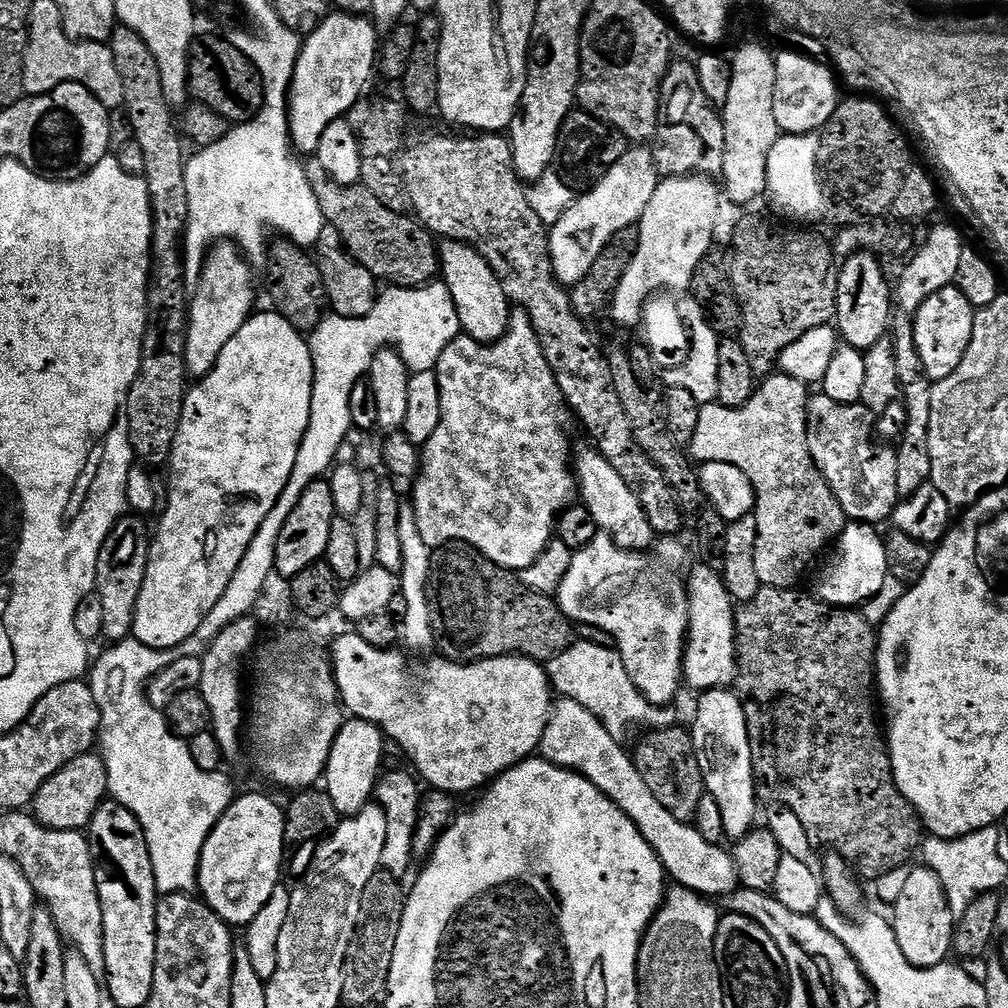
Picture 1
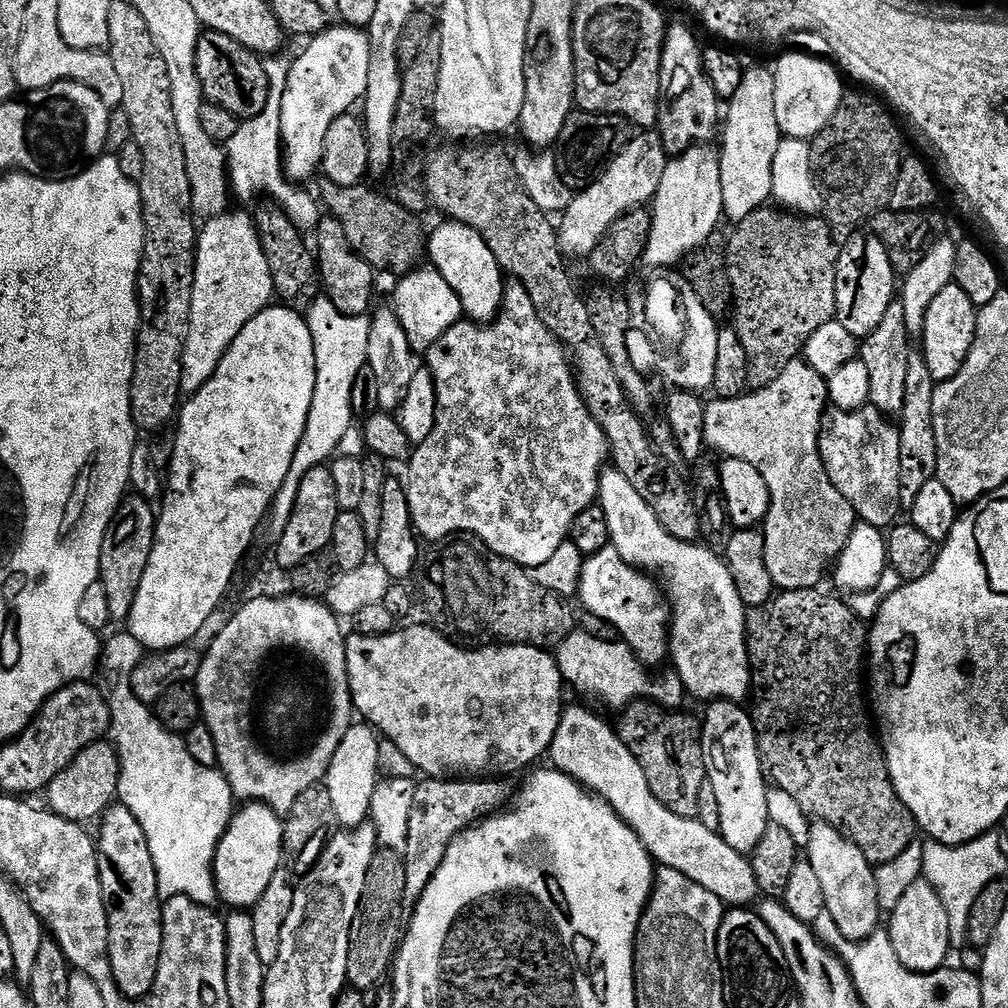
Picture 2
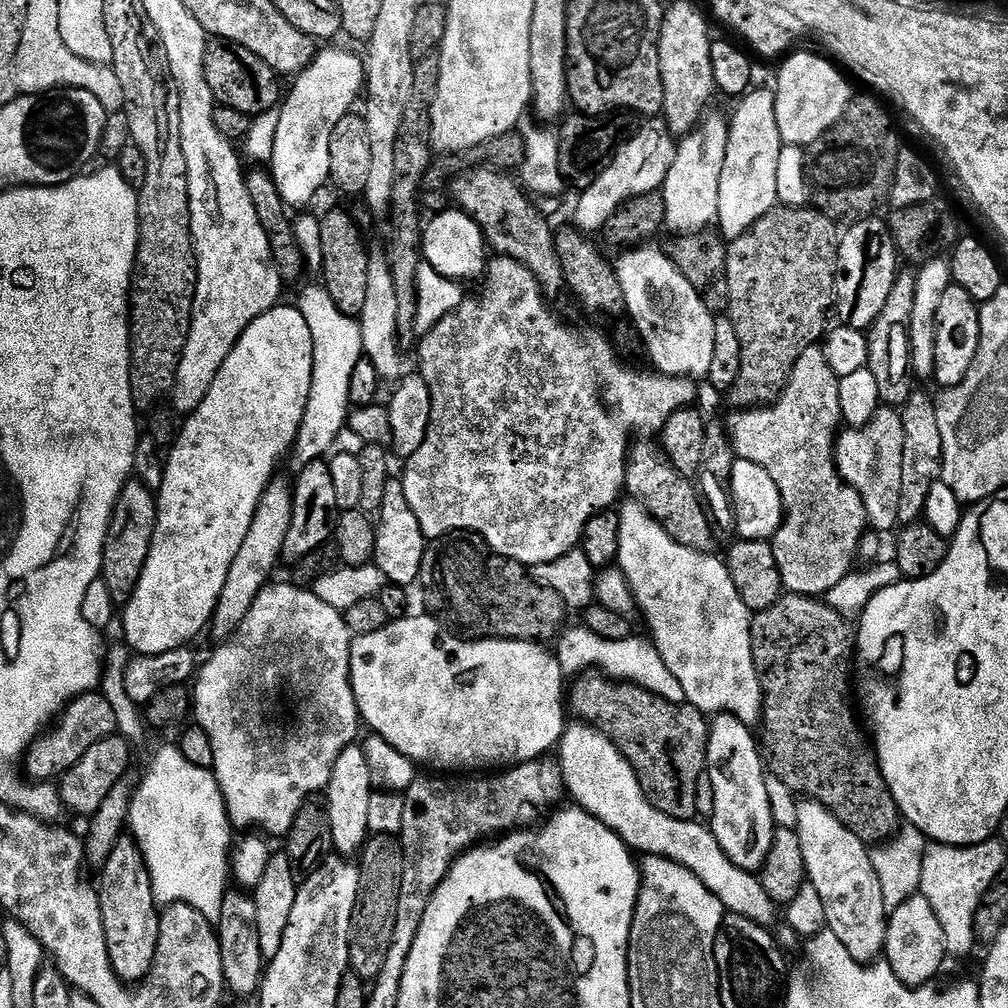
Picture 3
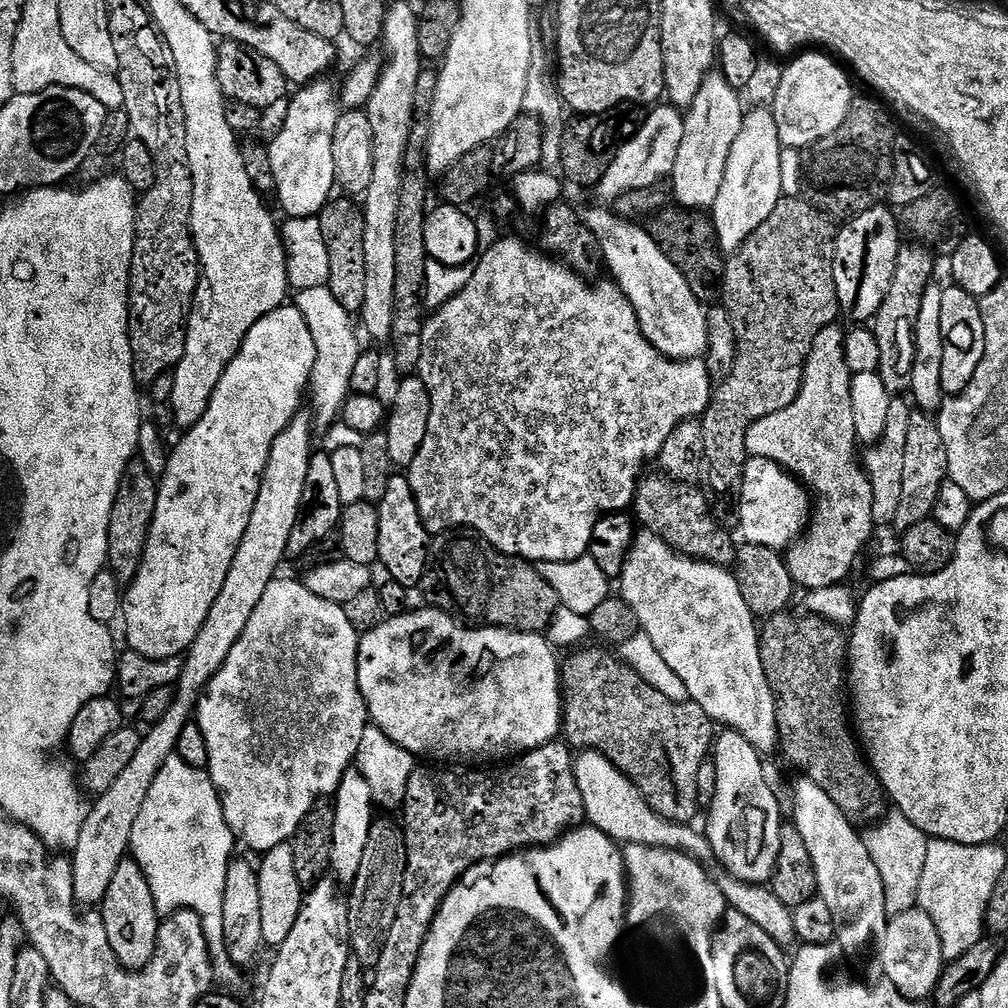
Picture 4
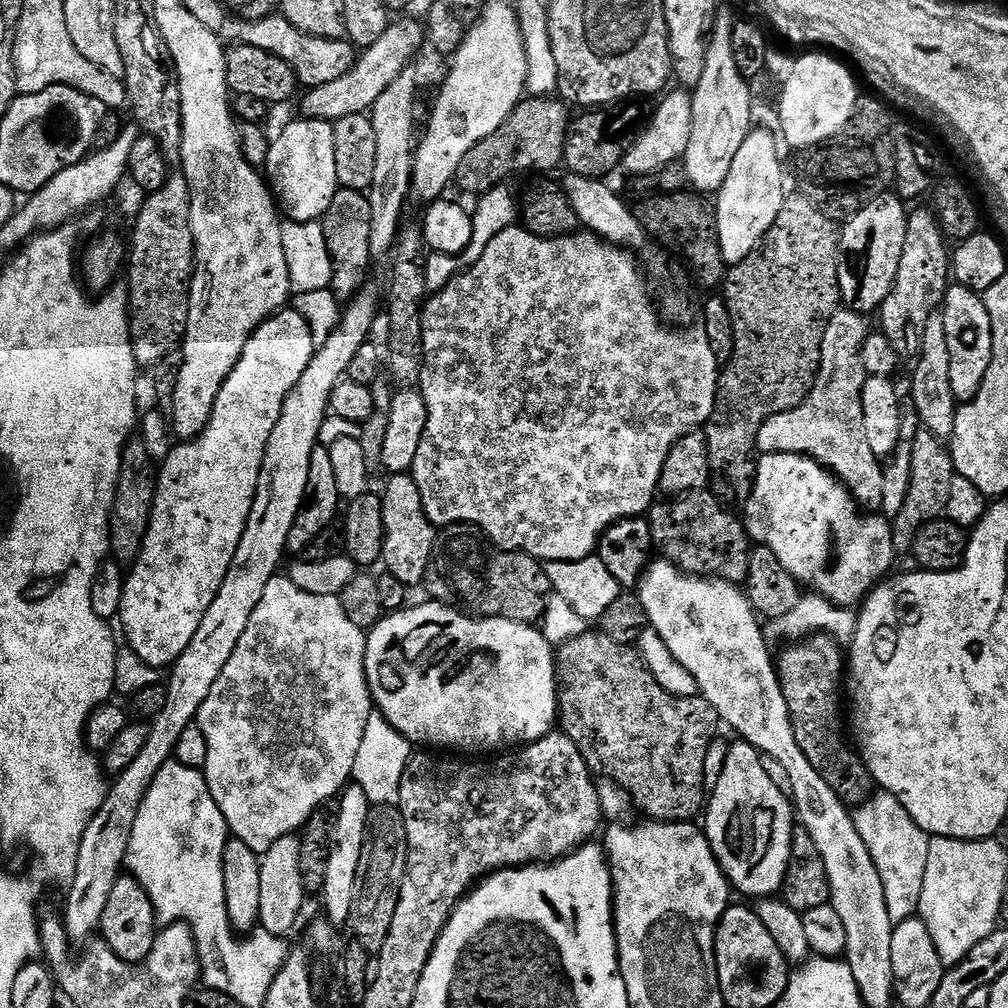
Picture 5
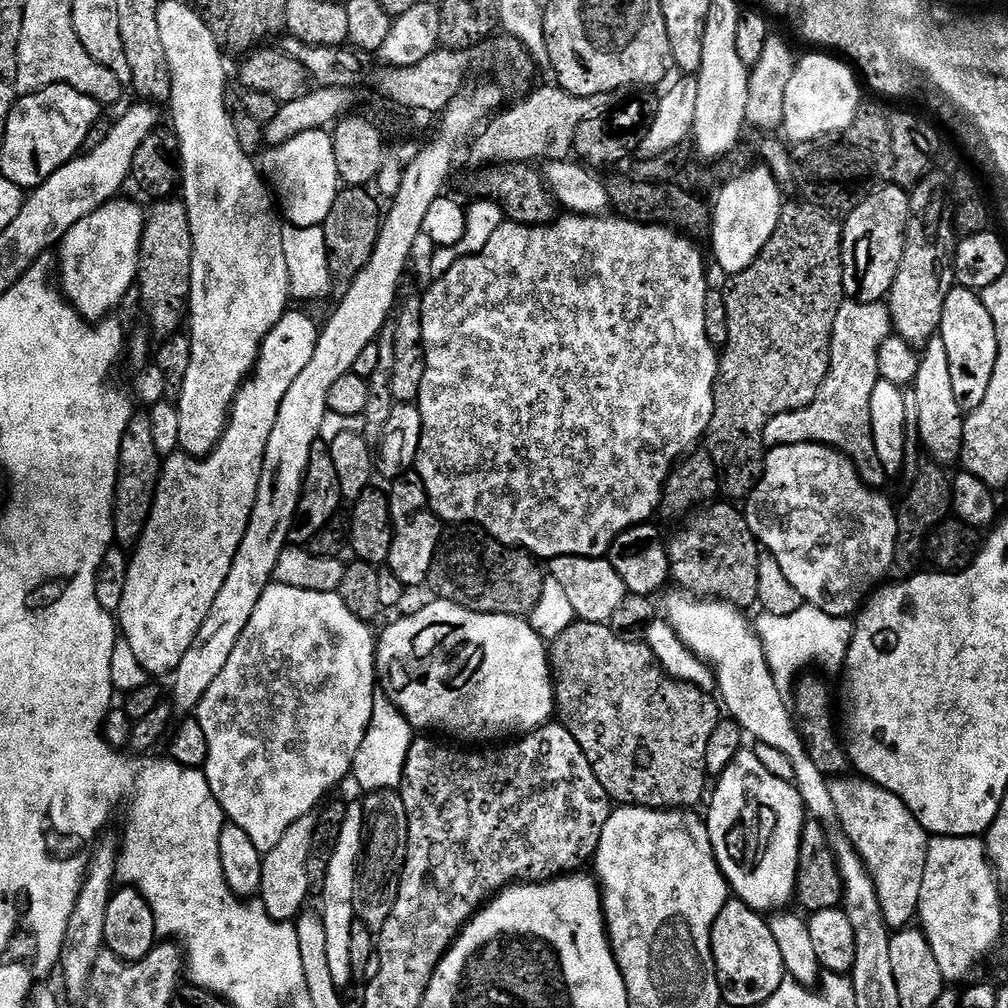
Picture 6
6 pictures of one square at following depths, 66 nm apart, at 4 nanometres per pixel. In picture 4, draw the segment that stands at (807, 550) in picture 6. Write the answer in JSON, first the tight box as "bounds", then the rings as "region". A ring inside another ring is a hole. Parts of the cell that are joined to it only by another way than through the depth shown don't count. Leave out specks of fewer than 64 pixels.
{"bounds":[739,456,810,550],"region":[[[749,456],[744,463],[744,482],[739,489],[740,504],[744,507],[744,537],[749,544],[784,550],[800,539],[810,520],[807,487],[791,472],[785,472],[766,458]]]}

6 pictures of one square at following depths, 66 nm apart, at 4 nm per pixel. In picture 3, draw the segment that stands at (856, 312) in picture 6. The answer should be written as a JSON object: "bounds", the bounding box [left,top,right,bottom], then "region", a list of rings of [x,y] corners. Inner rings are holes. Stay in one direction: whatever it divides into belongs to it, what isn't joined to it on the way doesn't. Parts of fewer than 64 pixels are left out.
{"bounds":[727,347,869,597],"region":[[[823,347],[807,348],[802,350],[802,358],[798,358],[784,391],[767,406],[737,411],[727,428],[733,453],[739,459],[758,462],[758,466],[765,468],[770,478],[774,478],[774,486],[778,486],[782,494],[784,518],[778,531],[770,537],[770,543],[784,592],[793,596],[827,597],[828,591],[853,571],[855,564],[852,563],[858,560],[860,540],[869,527],[862,498],[844,483],[833,456],[837,435],[842,428],[839,389],[840,377],[830,370]]]}

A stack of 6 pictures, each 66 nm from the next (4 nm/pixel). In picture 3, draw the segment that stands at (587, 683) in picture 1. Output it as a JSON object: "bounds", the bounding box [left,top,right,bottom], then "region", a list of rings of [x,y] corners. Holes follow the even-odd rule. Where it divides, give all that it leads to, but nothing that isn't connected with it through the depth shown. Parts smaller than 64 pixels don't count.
{"bounds":[554,626,685,704],"region":[[[585,626],[570,628],[561,631],[554,644],[554,655],[565,677],[576,678],[581,674],[599,670],[614,680],[637,684],[639,688],[644,688],[647,692],[652,692],[655,696],[661,696],[675,704],[685,703],[684,691],[678,678],[670,674],[670,669],[666,667],[666,662],[662,662],[655,644],[647,639],[639,640],[636,634],[631,634],[622,641],[608,641],[592,633]]]}

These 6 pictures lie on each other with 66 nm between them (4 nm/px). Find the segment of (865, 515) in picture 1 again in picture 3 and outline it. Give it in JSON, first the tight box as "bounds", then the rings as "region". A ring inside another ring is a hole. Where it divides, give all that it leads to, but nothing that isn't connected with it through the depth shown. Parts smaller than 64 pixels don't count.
{"bounds":[833,404,903,534],"region":[[[882,404],[874,418],[860,428],[843,429],[833,449],[836,468],[848,487],[855,489],[866,506],[869,525],[880,534],[899,525],[898,507],[902,494],[903,425],[900,411]]]}

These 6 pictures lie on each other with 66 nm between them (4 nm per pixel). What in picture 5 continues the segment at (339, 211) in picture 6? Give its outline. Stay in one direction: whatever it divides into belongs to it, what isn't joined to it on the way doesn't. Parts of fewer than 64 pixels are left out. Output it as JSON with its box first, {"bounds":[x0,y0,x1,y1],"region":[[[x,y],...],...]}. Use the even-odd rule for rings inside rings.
{"bounds":[322,188,374,302],"region":[[[340,188],[334,194],[334,202],[322,218],[326,246],[333,264],[330,291],[338,302],[351,302],[360,295],[368,280],[368,267],[374,263],[370,250],[370,202],[367,195],[349,188]]]}

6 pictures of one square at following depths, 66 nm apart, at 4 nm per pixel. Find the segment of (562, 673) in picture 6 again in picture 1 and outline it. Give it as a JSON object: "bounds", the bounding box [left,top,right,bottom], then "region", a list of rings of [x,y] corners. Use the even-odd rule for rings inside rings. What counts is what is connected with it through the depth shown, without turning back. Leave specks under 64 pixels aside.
{"bounds":[634,727,706,822],"region":[[[684,727],[652,732],[641,738],[640,745],[634,751],[634,759],[638,774],[642,774],[642,782],[650,786],[650,794],[654,794],[654,798],[658,798],[658,802],[662,802],[662,806],[666,806],[666,810],[674,814],[674,818],[692,822],[706,789],[691,731]]]}

